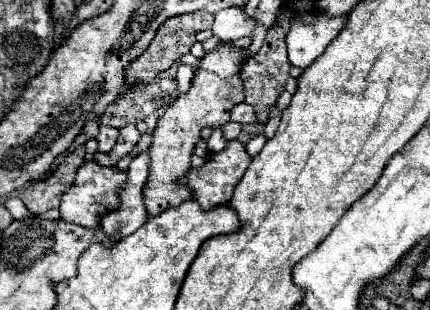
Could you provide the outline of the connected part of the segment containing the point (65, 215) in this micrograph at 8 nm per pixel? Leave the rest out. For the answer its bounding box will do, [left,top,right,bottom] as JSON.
[59,161,127,227]

